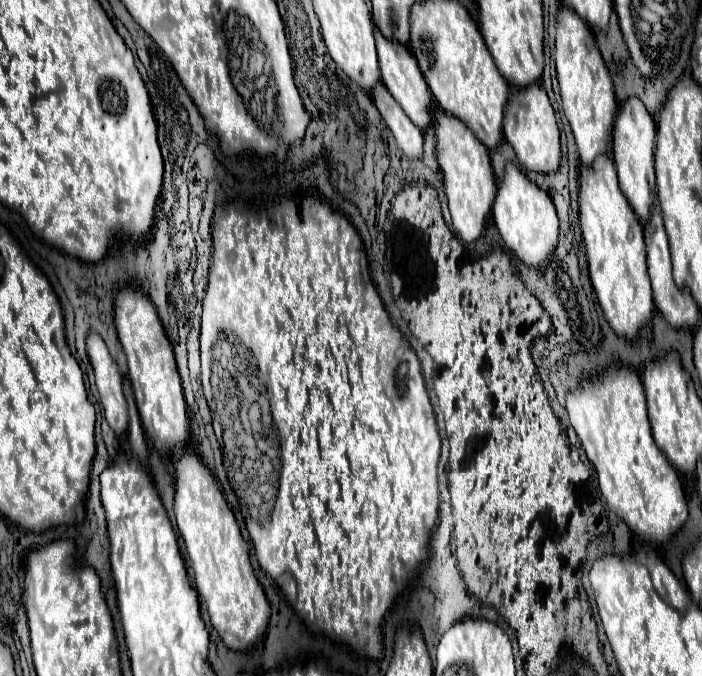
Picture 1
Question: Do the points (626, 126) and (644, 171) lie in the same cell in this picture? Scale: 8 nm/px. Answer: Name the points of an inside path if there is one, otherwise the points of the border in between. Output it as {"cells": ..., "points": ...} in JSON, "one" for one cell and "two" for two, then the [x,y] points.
{"cells":"one","points":[[639,149]]}

